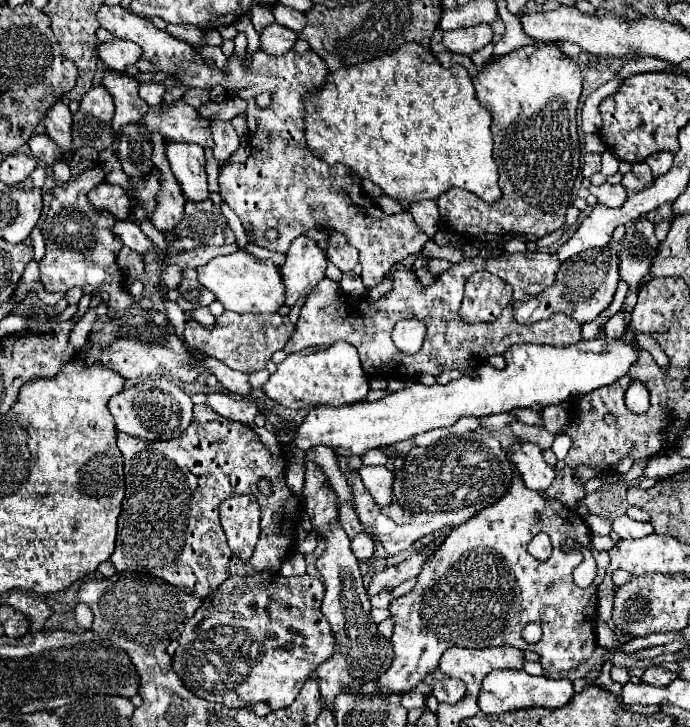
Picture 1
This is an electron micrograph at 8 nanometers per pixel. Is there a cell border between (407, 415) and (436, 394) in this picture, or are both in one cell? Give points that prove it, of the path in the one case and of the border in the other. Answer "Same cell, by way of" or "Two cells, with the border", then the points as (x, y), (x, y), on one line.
Same cell, by way of (424, 407)

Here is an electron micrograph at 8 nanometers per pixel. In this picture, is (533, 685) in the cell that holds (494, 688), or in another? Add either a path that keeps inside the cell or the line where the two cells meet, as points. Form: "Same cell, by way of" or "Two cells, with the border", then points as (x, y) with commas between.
Same cell, by way of (506, 679)

